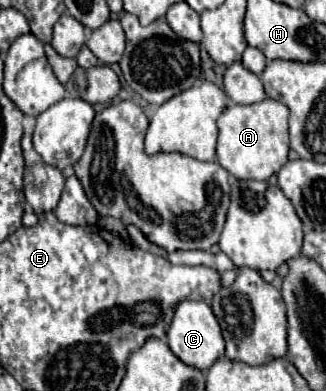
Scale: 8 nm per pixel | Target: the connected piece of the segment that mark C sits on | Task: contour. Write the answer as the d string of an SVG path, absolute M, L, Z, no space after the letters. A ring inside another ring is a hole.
M182 300L176 306L172 324L168 328L168 346L184 364L206 372L224 354L224 338L210 304L204 300Z

